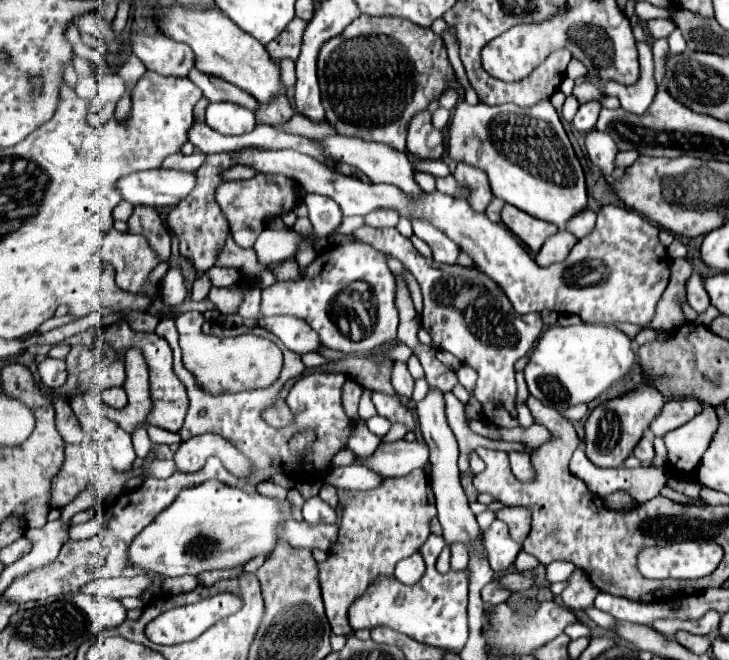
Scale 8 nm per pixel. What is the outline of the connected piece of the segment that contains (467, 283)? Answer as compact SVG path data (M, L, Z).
M364 225L352 235L356 241L370 243L382 253L396 257L414 275L424 297L422 327L434 339L436 349L450 351L464 365L478 371L478 381L472 395L480 401L486 423L504 429L520 427L516 411L518 387L514 379L514 363L534 347L542 331L540 313L518 315L512 309L508 297L502 293L502 289L478 269L466 269L462 265L440 265L436 261L424 259L414 249L410 239L402 237L396 227L374 229Z

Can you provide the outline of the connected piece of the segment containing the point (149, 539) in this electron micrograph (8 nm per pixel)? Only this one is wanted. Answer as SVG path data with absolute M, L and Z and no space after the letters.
M212 479L194 489L184 489L176 501L132 541L130 565L140 571L156 571L162 577L200 575L214 569L242 567L258 555L272 553L278 541L328 553L336 537L338 527L296 521L288 499L278 501L260 493L246 493Z

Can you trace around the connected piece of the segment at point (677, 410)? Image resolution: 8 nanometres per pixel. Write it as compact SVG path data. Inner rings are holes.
M672 399L664 405L664 409L660 411L660 417L656 417L656 421L652 421L652 425L648 427L648 433L654 437L664 437L668 431L688 423L692 417L696 417L704 407L698 401L682 401L682 399Z

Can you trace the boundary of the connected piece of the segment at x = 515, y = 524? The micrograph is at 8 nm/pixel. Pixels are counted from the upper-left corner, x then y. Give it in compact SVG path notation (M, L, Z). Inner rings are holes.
M506 507L502 511L496 513L498 519L502 519L504 523L508 523L510 527L510 535L514 541L522 543L526 539L526 535L530 533L532 527L532 511L528 507Z

